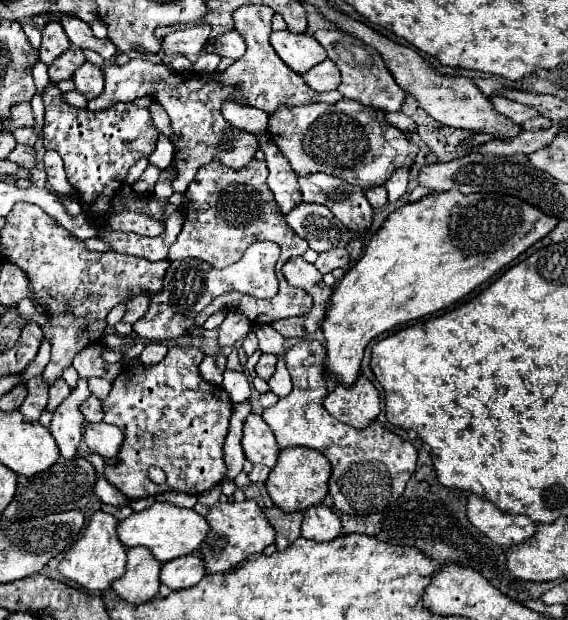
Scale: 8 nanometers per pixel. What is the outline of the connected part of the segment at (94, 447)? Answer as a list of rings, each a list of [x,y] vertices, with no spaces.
[[[106,422],[84,426],[84,440],[88,444],[88,450],[98,452],[104,458],[118,456],[118,450],[122,448],[122,438],[124,438],[122,430]]]

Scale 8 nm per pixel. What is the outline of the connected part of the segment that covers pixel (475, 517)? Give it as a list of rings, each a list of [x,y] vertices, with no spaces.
[[[470,494],[466,504],[466,514],[482,534],[503,547],[518,545],[536,532],[536,524],[524,514],[506,514],[498,510],[492,502]]]

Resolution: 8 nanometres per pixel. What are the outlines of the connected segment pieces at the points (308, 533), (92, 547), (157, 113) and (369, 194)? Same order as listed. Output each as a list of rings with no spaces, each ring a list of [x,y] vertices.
[[[322,504],[308,508],[302,520],[302,536],[314,542],[330,542],[342,536],[338,514]]]
[[[102,510],[94,512],[84,536],[72,544],[72,548],[66,552],[64,560],[60,562],[58,566],[60,574],[84,586],[86,590],[92,592],[108,590],[110,584],[124,574],[124,566],[126,566],[126,548],[122,546],[120,538],[116,538],[118,536],[116,528],[118,528],[118,520],[114,520],[112,514],[106,514]]]
[[[156,102],[150,106],[150,114],[152,114],[152,122],[154,122],[154,126],[160,130],[160,132],[164,132],[168,138],[172,138],[172,130],[170,130],[170,118],[168,118],[168,114],[164,112],[162,106],[158,106]]]
[[[372,186],[372,188],[366,188],[364,190],[368,202],[372,204],[372,208],[380,208],[388,202],[388,194],[386,194],[386,188],[384,186]]]

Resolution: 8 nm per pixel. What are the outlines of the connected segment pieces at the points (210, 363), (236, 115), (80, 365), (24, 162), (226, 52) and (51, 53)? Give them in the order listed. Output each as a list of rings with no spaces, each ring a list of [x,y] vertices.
[[[204,358],[198,366],[202,378],[212,384],[222,384],[222,372],[216,368],[216,358]]]
[[[226,102],[222,106],[222,114],[232,126],[242,128],[246,132],[252,132],[252,134],[268,132],[268,114],[262,110],[256,110],[250,106],[240,106],[236,102]]]
[[[86,346],[86,350],[76,354],[72,366],[80,374],[80,378],[102,376],[102,378],[112,382],[120,374],[122,364],[108,364],[108,362],[104,362],[102,352],[104,352],[104,346]]]
[[[16,144],[16,150],[10,152],[8,160],[18,162],[22,168],[34,168],[34,166],[36,166],[36,154],[34,154],[34,148],[22,146],[22,144]]]
[[[230,30],[216,38],[216,54],[238,60],[246,52],[246,42],[242,40],[242,34],[236,34],[236,30]]]
[[[48,22],[46,28],[42,30],[42,48],[40,48],[40,58],[50,64],[56,56],[60,56],[64,50],[70,48],[70,40],[64,34],[62,26],[58,22]]]

